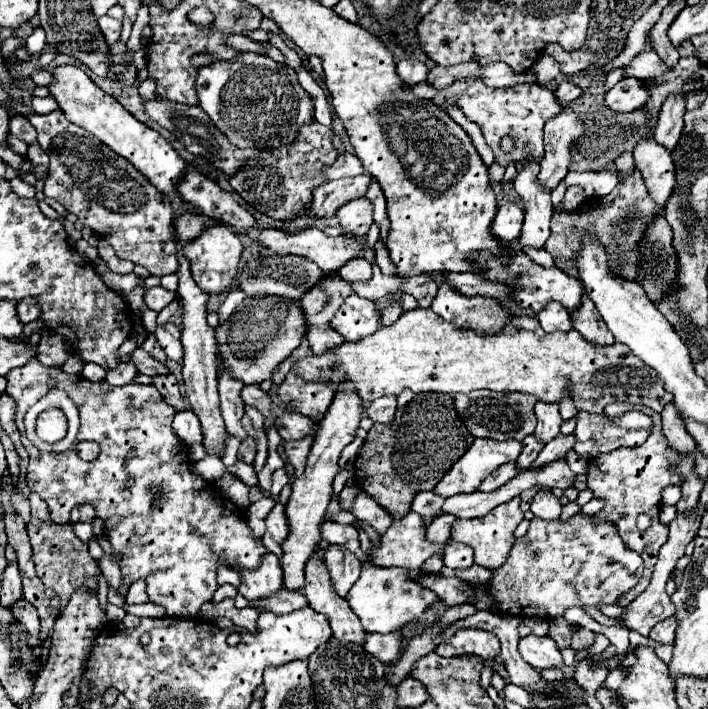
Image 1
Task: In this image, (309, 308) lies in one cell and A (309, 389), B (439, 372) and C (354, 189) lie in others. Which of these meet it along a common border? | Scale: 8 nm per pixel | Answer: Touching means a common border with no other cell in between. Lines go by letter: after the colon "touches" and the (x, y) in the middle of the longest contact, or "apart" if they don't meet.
A: apart
B: touches (329, 349)
C: apart

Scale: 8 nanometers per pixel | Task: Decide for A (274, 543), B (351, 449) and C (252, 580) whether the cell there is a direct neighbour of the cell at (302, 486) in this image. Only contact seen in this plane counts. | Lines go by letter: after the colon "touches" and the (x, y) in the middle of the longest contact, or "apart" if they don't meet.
A: touches (289, 531)
B: touches (340, 453)
C: touches (282, 573)

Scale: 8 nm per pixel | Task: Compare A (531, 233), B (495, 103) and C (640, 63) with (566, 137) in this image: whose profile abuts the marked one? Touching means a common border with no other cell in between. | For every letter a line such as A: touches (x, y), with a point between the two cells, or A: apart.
A: touches (538, 180)
B: touches (543, 133)
C: apart

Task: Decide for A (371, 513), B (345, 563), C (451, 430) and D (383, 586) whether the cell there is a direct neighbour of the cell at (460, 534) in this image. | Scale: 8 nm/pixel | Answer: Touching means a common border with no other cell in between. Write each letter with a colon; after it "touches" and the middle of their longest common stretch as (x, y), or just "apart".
A: apart
B: apart
C: apart
D: apart

